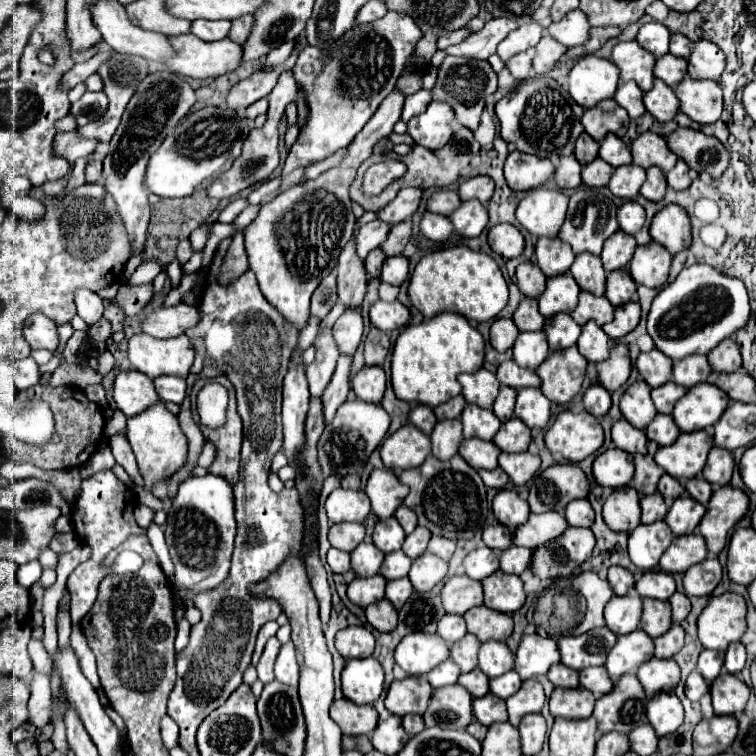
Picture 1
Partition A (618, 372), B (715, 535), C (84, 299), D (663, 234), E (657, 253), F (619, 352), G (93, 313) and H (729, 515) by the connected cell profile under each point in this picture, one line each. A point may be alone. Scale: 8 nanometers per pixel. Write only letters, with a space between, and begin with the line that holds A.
A F
B H
C G
D
E

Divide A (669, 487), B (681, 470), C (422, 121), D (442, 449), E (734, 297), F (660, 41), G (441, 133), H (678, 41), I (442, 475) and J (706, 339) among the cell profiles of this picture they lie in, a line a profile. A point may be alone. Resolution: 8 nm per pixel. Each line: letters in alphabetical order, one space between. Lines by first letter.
A
B
C G
D
E J
F
H
I

